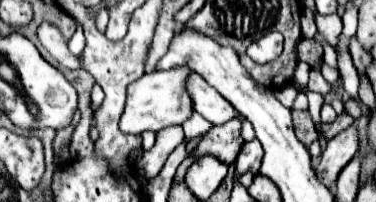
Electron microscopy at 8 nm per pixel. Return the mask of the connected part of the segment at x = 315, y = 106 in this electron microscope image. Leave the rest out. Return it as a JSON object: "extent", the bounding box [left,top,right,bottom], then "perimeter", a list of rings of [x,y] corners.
{"extent":[306,90,324,131],"perimeter":[[[307,90],[306,96],[309,101],[308,102],[309,112],[312,116],[312,120],[315,124],[316,129],[319,131],[321,124],[320,111],[324,103],[324,98],[322,97],[321,94],[315,94],[309,90]]]}

